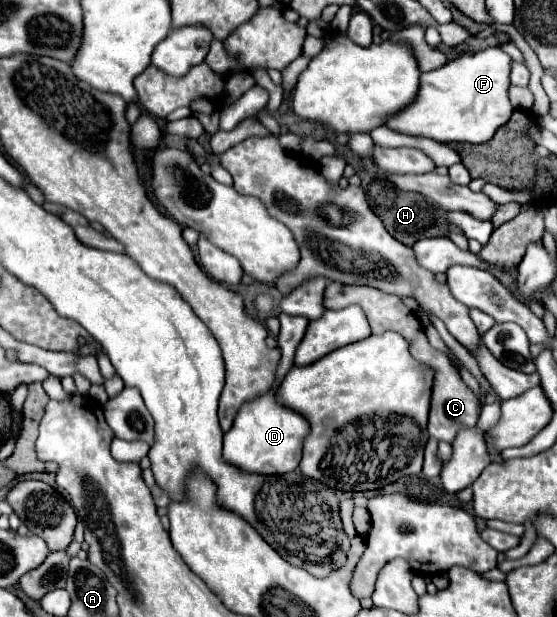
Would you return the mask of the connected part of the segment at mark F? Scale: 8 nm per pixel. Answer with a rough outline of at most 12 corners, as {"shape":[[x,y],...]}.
{"shape":[[462,54],[424,72],[386,126],[488,142],[512,116],[512,58]]}

